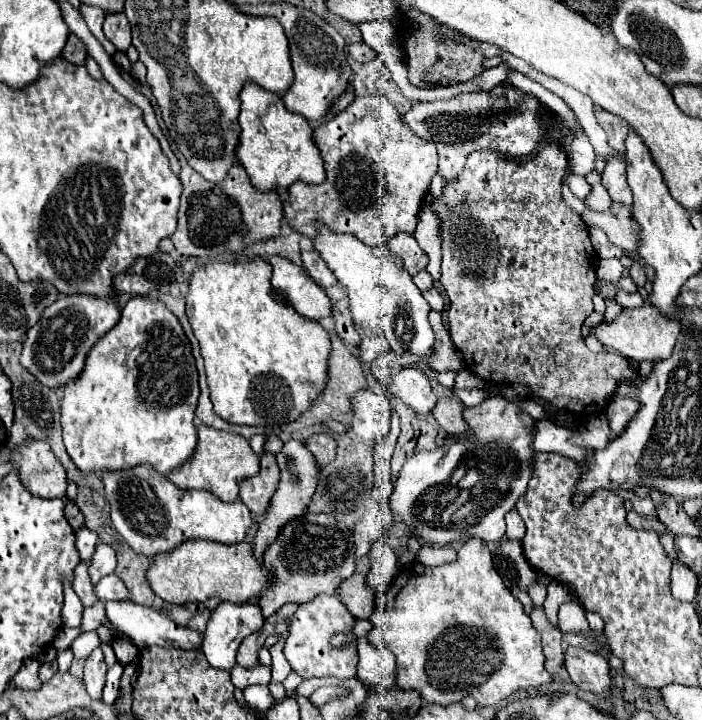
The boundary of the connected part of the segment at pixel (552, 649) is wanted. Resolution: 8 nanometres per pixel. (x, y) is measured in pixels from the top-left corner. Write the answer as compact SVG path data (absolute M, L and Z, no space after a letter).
M533 606L531 620L543 638L543 654L547 658L545 660L547 672L559 674L559 670L563 666L563 634L561 634L561 630L547 620L545 610L541 606Z

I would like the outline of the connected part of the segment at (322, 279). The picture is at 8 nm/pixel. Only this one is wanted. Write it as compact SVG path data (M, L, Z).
M315 250L303 252L301 258L303 258L303 268L305 268L305 272L307 272L321 288L327 290L327 288L331 288L331 286L337 284L335 274L327 268L327 264L319 258L319 254L317 254Z

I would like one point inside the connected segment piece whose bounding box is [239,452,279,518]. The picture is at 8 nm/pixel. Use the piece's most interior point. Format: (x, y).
(256, 491)

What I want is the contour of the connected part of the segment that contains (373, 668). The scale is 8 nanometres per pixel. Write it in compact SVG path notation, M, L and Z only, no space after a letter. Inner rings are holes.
M361 638L357 652L359 652L357 678L365 686L383 690L395 684L395 656L389 650L369 646L369 642Z

